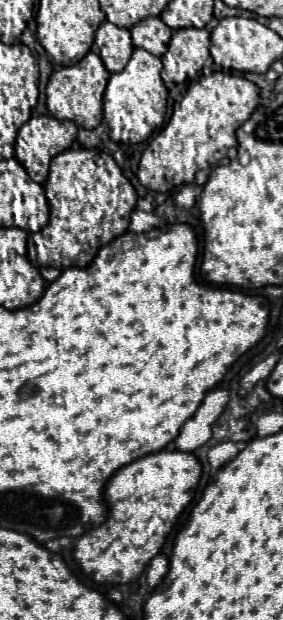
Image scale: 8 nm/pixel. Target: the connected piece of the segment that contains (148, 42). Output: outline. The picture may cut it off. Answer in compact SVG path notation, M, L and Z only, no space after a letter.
M159 16L145 18L137 26L131 28L131 38L135 48L143 48L153 56L163 56L167 52L171 40L171 28L161 22Z

